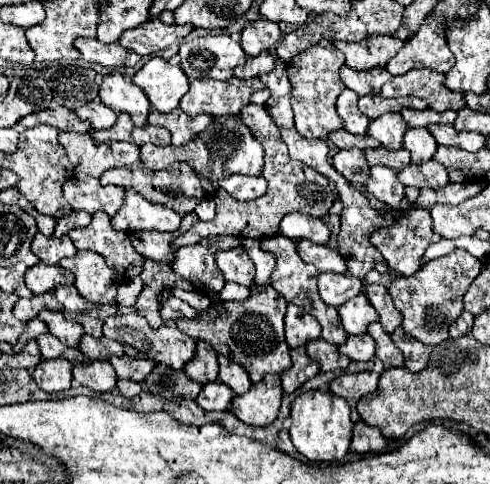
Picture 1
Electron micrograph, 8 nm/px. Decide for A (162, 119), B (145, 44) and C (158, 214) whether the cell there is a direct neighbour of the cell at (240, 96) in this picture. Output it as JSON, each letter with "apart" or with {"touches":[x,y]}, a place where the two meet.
{"A":{"touches":[195,114]},"B":"apart","C":"apart"}

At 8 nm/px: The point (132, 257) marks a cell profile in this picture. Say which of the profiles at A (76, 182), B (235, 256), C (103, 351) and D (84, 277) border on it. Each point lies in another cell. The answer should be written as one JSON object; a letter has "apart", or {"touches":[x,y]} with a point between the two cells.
{"A":{"touches":[103,213]},"B":"apart","C":"apart","D":{"touches":[102,256]}}

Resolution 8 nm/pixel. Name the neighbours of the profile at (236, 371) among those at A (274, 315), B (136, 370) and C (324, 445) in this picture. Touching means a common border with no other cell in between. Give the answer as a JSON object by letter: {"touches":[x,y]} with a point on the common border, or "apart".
{"A":{"touches":[238,364]},"B":"apart","C":"apart"}

